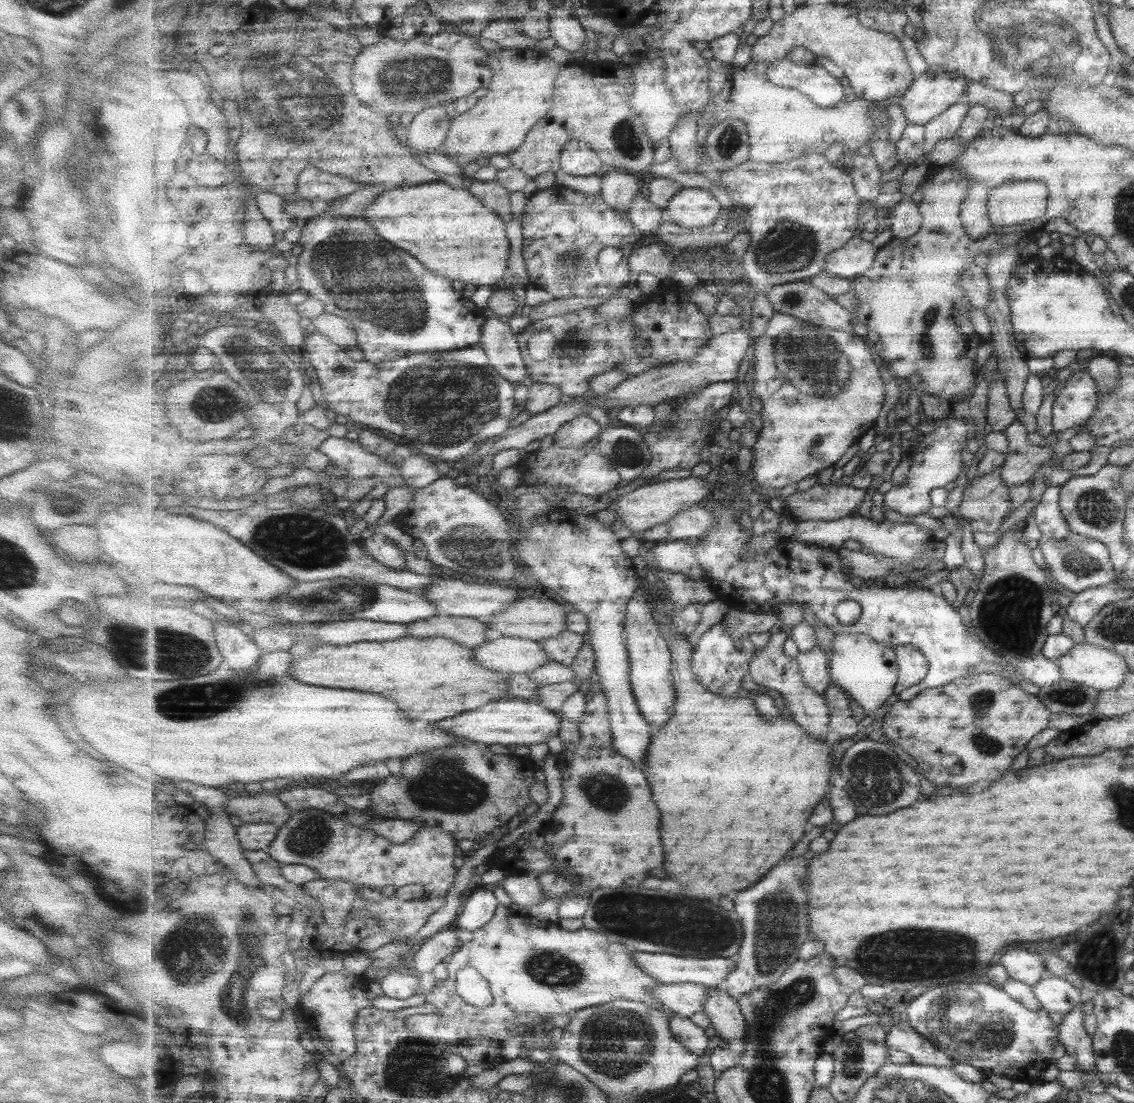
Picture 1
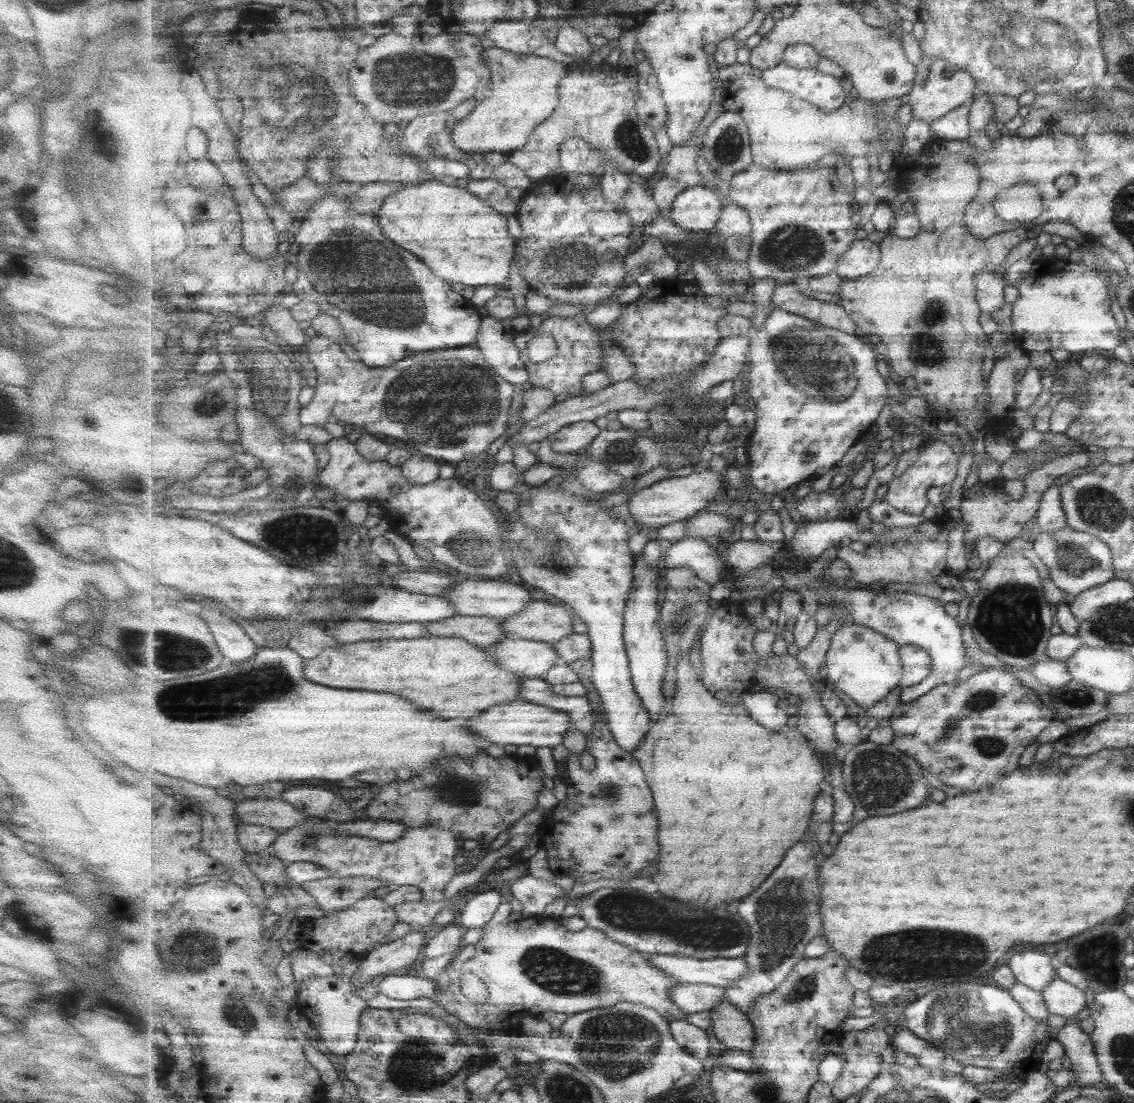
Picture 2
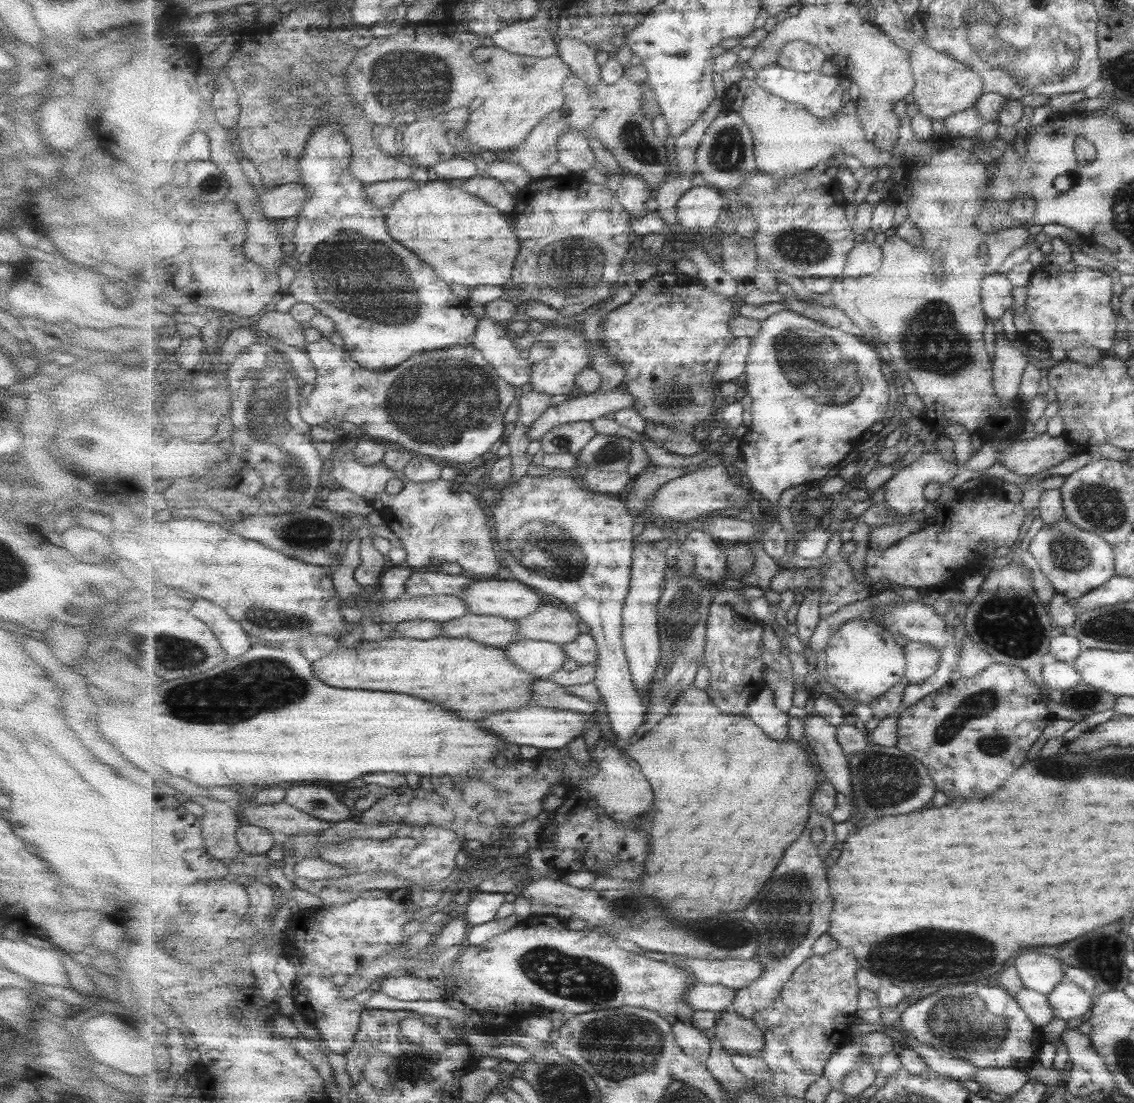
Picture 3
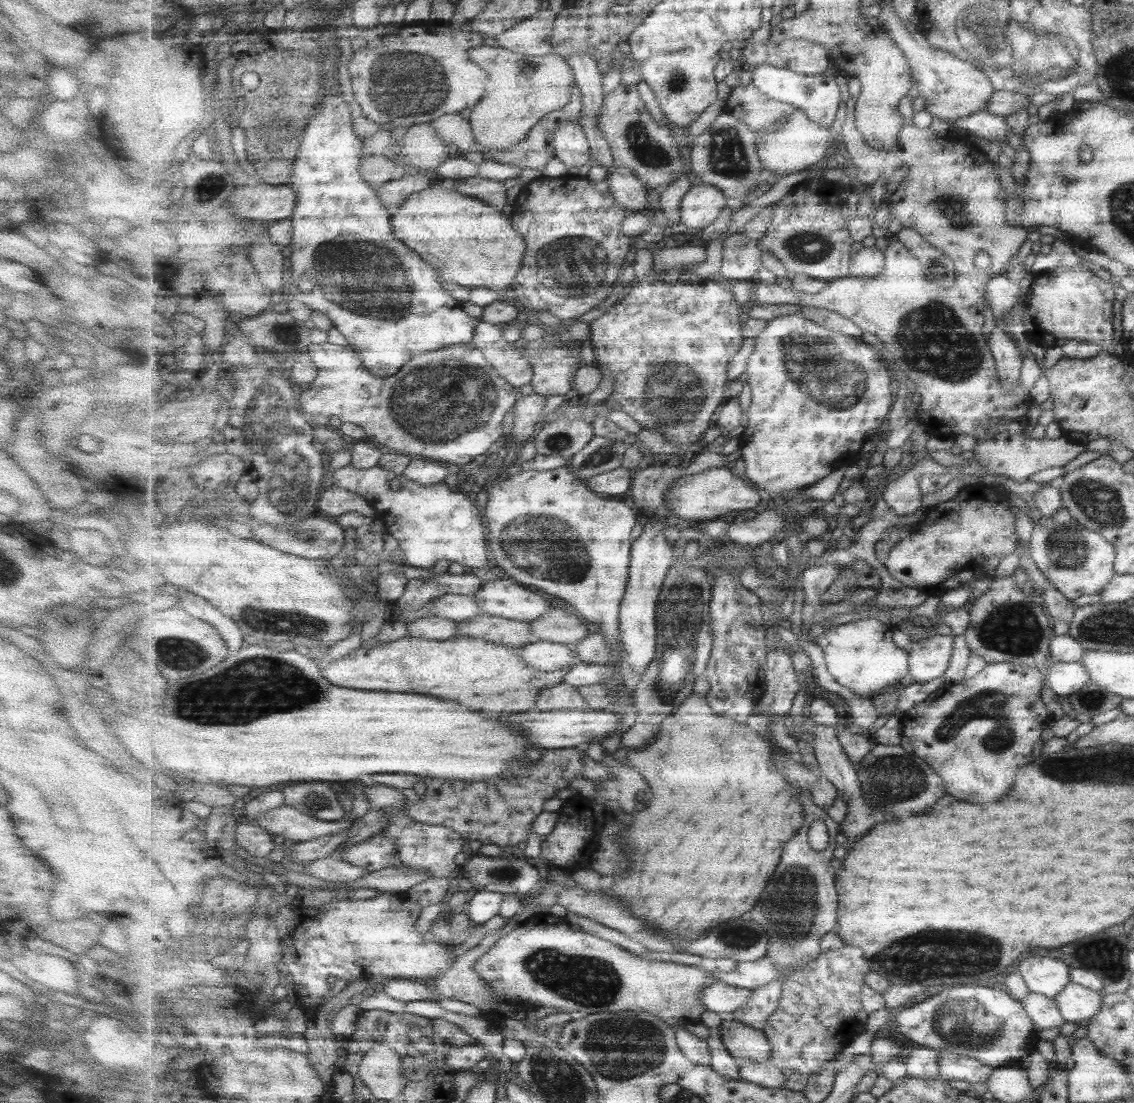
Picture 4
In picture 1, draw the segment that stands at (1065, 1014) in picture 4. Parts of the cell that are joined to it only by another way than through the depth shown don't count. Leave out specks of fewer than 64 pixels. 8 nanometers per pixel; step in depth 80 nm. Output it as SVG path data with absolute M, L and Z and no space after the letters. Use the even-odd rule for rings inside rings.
M1048 974L1033 988L1042 1007L1052 1015L1065 1015L1083 1006L1079 989L1062 978Z

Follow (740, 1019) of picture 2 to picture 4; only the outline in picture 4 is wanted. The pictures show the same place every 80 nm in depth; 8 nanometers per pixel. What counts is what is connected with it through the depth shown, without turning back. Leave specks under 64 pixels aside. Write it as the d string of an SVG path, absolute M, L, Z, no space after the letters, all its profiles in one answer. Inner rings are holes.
M732 1016L724 1019L719 1029L721 1040L735 1060L757 1063L769 1061L772 1046L764 1031L734 1020Z

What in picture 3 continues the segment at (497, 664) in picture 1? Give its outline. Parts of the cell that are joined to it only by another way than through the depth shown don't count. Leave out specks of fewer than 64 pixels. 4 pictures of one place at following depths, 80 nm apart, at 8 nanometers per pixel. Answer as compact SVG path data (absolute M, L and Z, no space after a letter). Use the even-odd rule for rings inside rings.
M520 639L505 650L518 667L541 679L561 670L569 659L562 645L545 641Z

